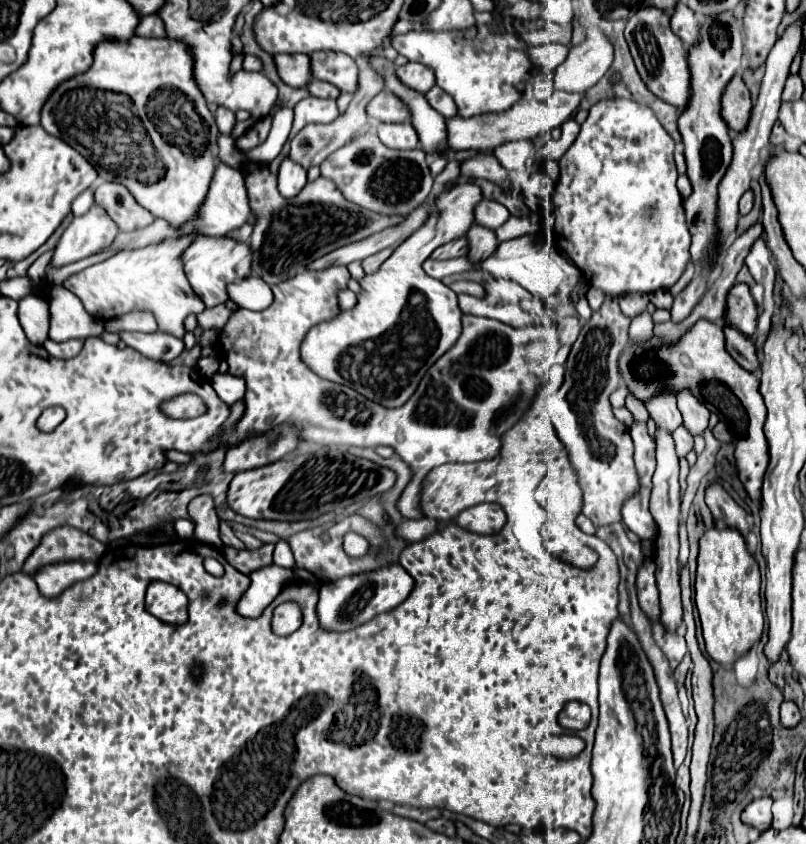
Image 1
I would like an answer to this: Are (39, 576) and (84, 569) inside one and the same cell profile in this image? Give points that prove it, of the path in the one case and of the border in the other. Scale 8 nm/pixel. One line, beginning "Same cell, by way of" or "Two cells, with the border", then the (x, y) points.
Same cell, by way of (61, 570)

